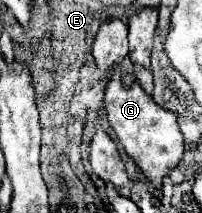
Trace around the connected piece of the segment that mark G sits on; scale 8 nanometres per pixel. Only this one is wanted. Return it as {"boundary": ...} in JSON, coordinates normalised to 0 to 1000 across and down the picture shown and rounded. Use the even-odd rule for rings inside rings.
{"boundary":[[[559,338],[530,413],[520,413],[520,516],[540,545],[540,582],[569,610],[619,714],[688,770],[708,817],[748,845],[748,864],[797,873],[797,845],[847,808],[847,789],[906,732],[906,638],[876,582],[876,535],[797,507],[698,404],[658,385],[619,404],[599,385],[599,338]]]}

